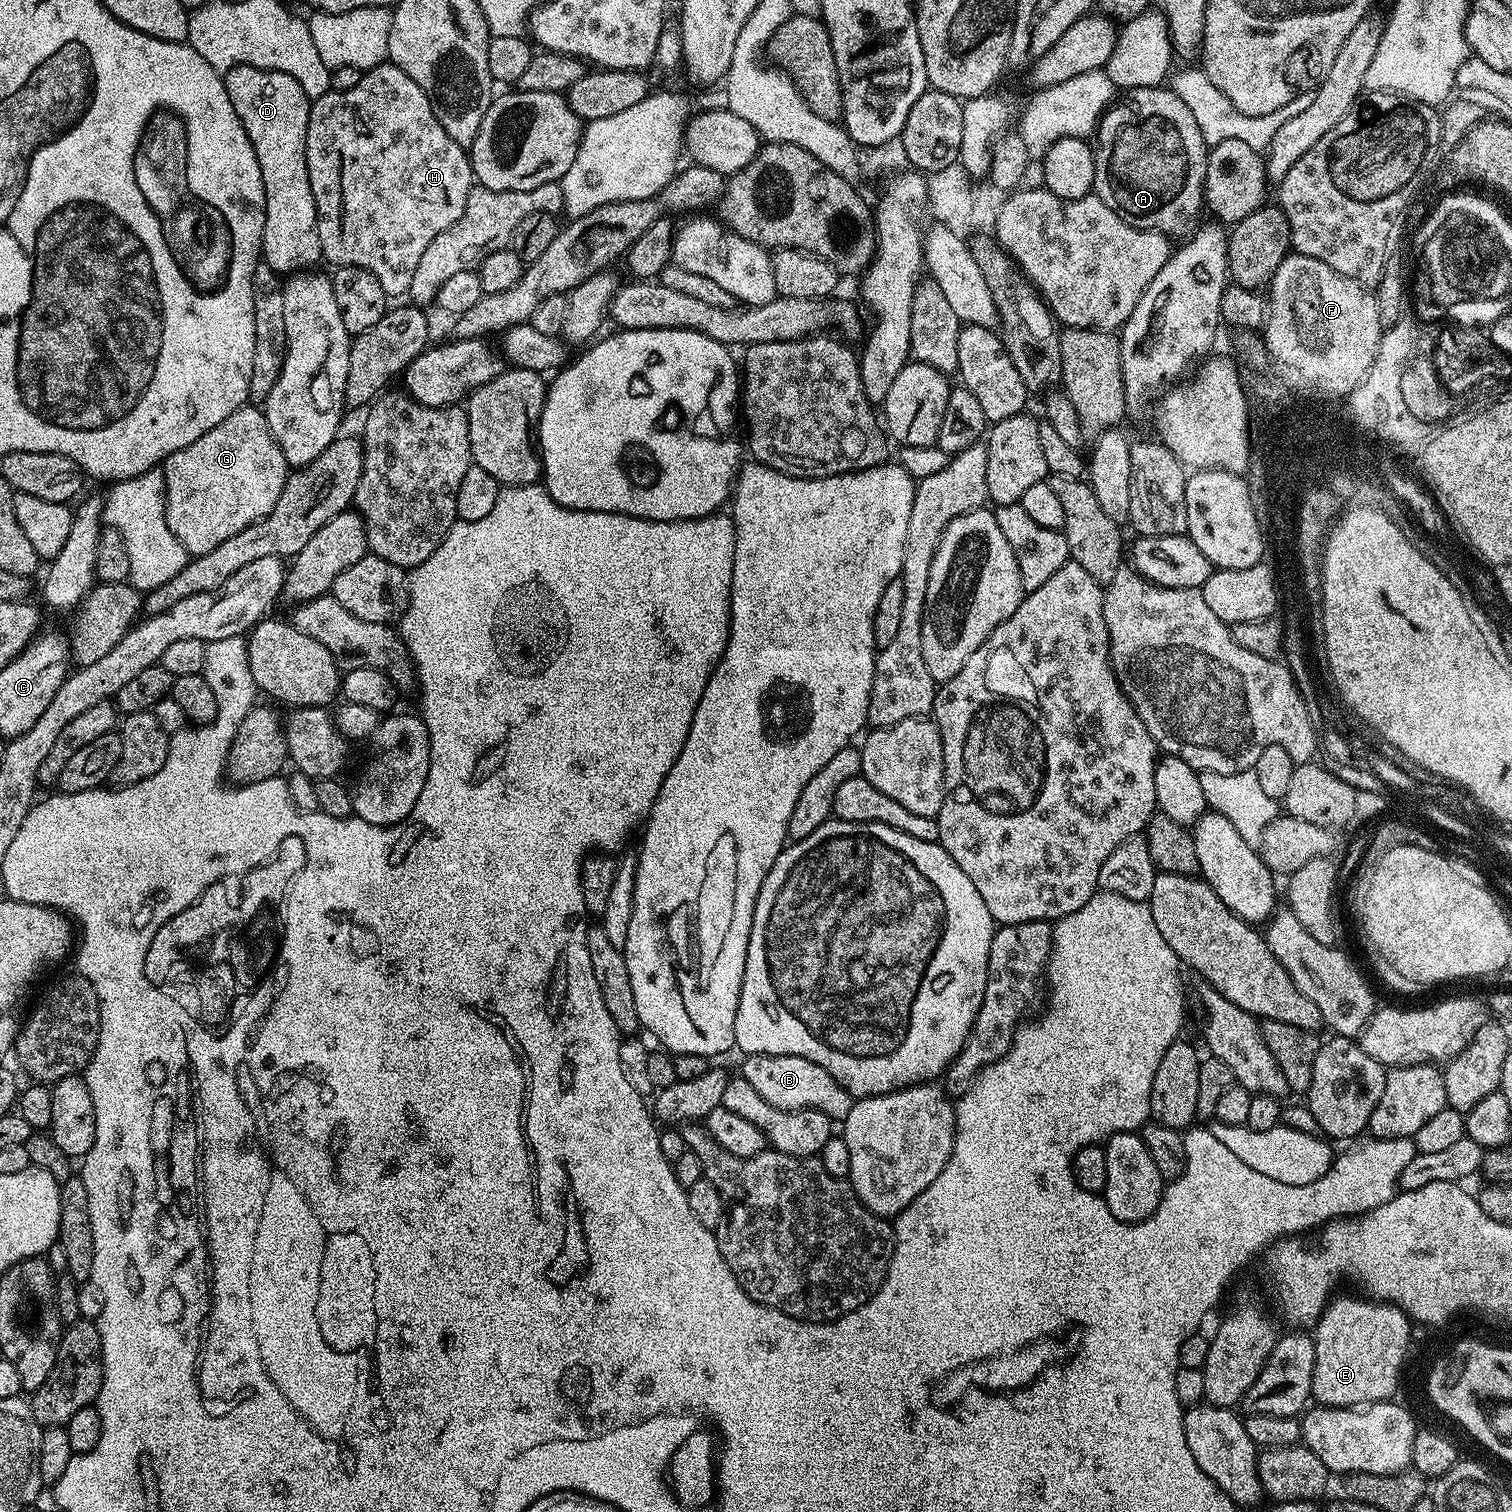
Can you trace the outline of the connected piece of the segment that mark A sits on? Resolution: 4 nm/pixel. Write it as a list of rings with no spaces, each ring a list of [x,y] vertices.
[[[1171,87],[1134,88],[1125,96],[1128,96],[1125,100],[1117,99],[1105,111],[1104,115],[1100,117],[1099,125],[1094,133],[1094,155],[1096,157],[1094,194],[1099,200],[1106,202],[1106,206],[1110,206],[1110,210],[1114,210],[1114,214],[1118,214],[1118,218],[1122,218],[1122,222],[1126,222],[1130,226],[1145,228],[1148,232],[1160,232],[1169,238],[1187,237],[1197,227],[1198,221],[1201,219],[1201,217],[1199,218],[1200,208],[1202,212],[1205,207],[1204,179],[1206,178],[1206,162],[1210,146],[1202,138],[1202,130],[1198,130],[1198,121],[1194,119],[1194,114],[1190,114],[1190,106],[1186,106],[1186,102],[1182,102],[1182,98],[1178,98],[1178,94],[1174,94]]]

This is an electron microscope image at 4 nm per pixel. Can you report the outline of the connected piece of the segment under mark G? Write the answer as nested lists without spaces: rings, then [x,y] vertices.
[[[245,406],[227,416],[218,426],[202,433],[190,446],[170,454],[162,461],[164,474],[164,517],[178,542],[188,551],[189,557],[201,556],[218,542],[226,542],[238,530],[260,520],[270,510],[288,481],[290,466],[285,463],[280,447],[268,429],[268,423],[259,407]]]

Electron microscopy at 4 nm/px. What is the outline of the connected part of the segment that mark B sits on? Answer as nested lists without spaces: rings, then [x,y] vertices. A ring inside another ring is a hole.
[[[748,1054],[743,1057],[744,1065],[738,1068],[739,1075],[746,1078],[750,1086],[766,1102],[770,1102],[772,1108],[782,1110],[802,1110],[803,1108],[813,1108],[822,1110],[829,1121],[843,1122],[850,1114],[854,1098],[843,1088],[818,1062],[810,1062],[806,1058],[797,1056],[758,1056]]]

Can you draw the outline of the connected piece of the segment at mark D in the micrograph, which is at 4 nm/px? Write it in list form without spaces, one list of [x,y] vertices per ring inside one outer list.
[[[240,64],[223,73],[230,102],[254,146],[264,187],[264,233],[260,235],[262,260],[277,274],[299,274],[321,263],[320,239],[316,233],[316,207],[304,151],[310,101],[290,78],[265,68]]]

